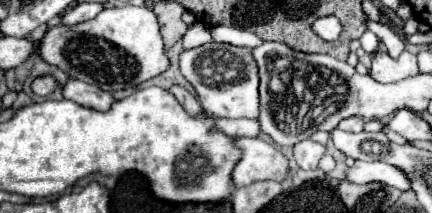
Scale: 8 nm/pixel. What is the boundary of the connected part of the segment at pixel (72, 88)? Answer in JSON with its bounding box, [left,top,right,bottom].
[62,80,116,112]

